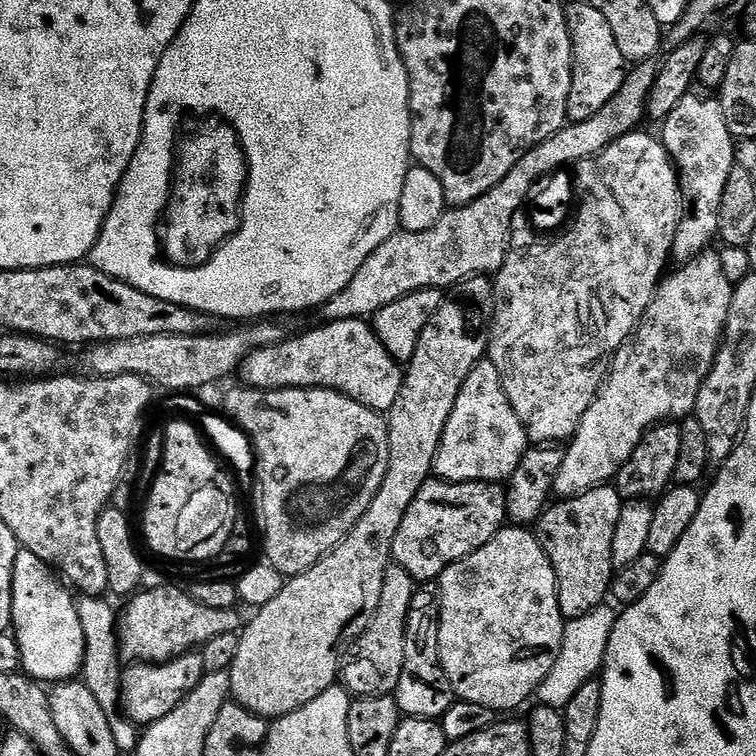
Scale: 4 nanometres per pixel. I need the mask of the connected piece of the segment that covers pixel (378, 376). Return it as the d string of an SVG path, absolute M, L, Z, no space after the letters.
M361 318L358 320L328 320L324 322L321 328L312 328L309 332L304 332L301 336L285 338L279 344L271 344L265 348L254 349L243 362L241 362L238 369L239 383L245 388L328 388L331 392L340 392L343 396L348 396L354 402L358 402L362 406L366 406L372 412L387 414L394 406L394 402L398 402L398 394L404 385L405 369L402 367L401 361L396 360L386 350L386 346L382 344L378 338L375 327L367 319Z

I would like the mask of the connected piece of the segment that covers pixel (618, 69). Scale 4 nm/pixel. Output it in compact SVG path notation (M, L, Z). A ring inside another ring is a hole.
M586 2L569 3L566 8L566 22L572 39L572 85L568 99L568 120L589 120L598 114L616 94L624 82L626 61L622 58L622 50L618 50L618 42L614 42L614 30L610 30L610 22L606 22L606 14Z

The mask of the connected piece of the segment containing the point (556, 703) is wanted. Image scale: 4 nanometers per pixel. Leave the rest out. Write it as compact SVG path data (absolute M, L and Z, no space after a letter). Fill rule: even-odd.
M601 606L565 623L558 658L554 662L550 674L546 674L546 678L540 683L538 689L538 696L544 699L541 701L545 705L563 710L578 690L603 669L604 655L608 649L610 634L616 624L616 618L615 611L611 612L608 606Z

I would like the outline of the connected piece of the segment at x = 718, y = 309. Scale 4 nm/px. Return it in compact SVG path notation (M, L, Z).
M712 250L705 251L680 266L673 276L668 274L661 279L650 306L644 312L644 319L634 333L634 339L612 357L610 371L601 383L600 391L590 402L576 435L567 445L556 476L554 492L557 497L580 496L591 488L607 485L628 461L630 454L634 454L648 429L661 422L676 422L691 417L695 413L700 387L710 374L716 360L716 349L724 337L734 287L728 280L723 259L717 253L716 256Z

